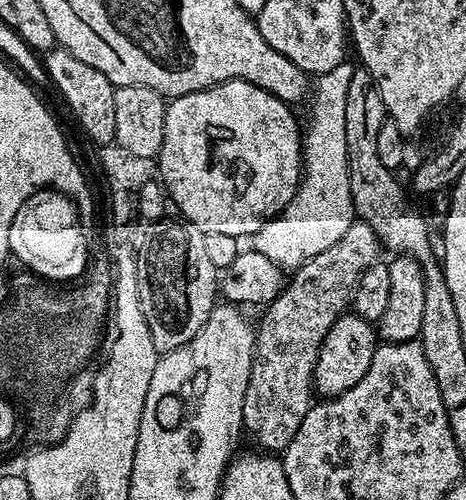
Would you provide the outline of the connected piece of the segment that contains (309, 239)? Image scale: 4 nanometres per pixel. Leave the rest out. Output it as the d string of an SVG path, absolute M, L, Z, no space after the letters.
M345 62L334 66L326 74L315 77L310 88L310 99L307 101L308 125L302 128L302 175L300 185L296 187L294 198L284 208L278 217L278 224L284 229L280 232L280 240L272 236L266 245L267 251L276 254L280 251L284 256L300 256L307 258L314 254L322 254L326 246L331 246L350 230L350 226L357 219L354 202L350 198L350 174L346 162L346 90L350 90L350 78L353 65Z

